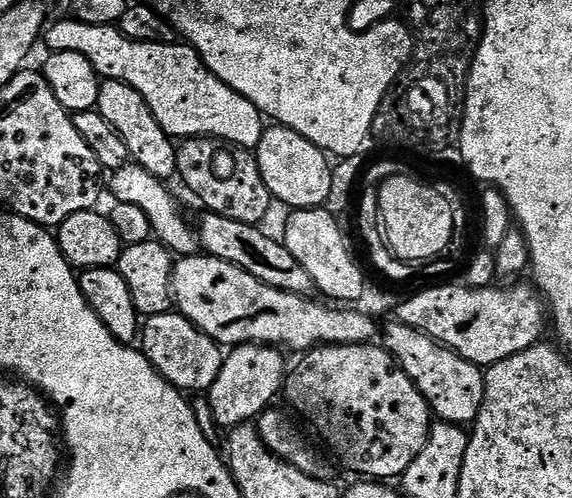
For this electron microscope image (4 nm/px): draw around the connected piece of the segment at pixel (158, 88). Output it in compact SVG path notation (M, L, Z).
M72 19L57 21L43 33L52 52L75 51L95 67L98 77L122 81L135 87L155 115L159 127L174 139L215 137L230 147L256 150L267 127L263 114L243 95L223 83L207 68L201 54L188 43L161 44L157 41L132 41L116 25L91 27Z

